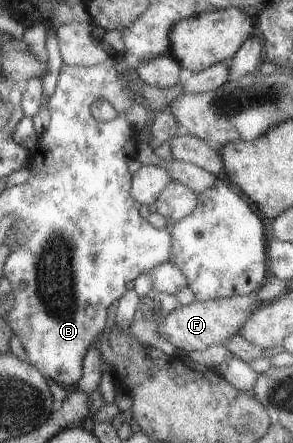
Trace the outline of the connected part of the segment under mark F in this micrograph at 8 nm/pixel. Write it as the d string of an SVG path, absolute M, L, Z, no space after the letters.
M253 295L231 296L217 299L198 301L194 299L188 305L180 305L166 315L157 327L160 339L168 341L173 347L184 352L202 351L210 345L224 344L230 335L238 334L242 321L254 309L261 307L260 302Z

